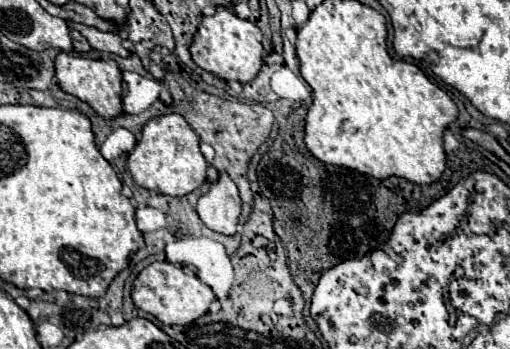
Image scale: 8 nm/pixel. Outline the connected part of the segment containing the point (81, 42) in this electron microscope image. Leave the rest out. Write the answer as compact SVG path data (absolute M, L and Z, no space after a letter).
M70 29L70 37L72 37L72 45L74 45L74 51L78 51L78 53L88 53L90 51L90 45L88 45L88 41L78 33L78 31L74 31L74 29Z

